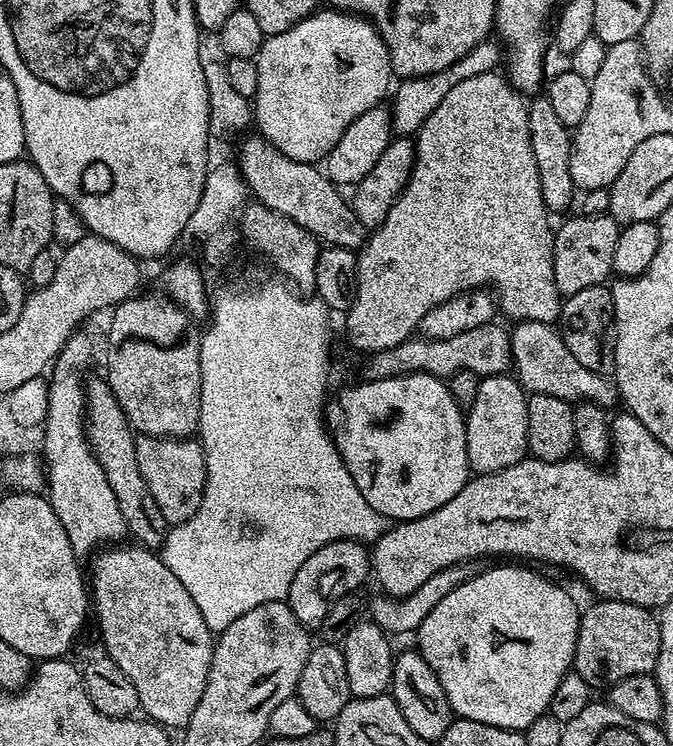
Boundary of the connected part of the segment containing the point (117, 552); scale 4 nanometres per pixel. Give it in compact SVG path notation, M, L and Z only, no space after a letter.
M124 546L105 547L95 557L96 569L92 576L90 572L90 604L94 609L94 620L96 616L100 623L100 640L105 648L103 651L133 682L139 707L147 719L168 730L183 730L190 722L198 702L202 702L202 690L206 690L214 634L206 622L202 622L202 610L198 610L198 606L194 606L194 598L186 594L186 586L174 578L172 571L153 549L143 546L120 547Z

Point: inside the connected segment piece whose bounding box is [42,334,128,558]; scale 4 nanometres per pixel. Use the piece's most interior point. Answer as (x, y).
(76, 486)

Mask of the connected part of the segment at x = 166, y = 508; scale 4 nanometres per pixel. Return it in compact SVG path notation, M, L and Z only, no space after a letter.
M137 435L136 453L138 470L142 470L142 478L146 478L146 490L150 490L154 502L158 502L165 525L190 519L198 506L202 506L202 494L206 490L206 458L199 439Z

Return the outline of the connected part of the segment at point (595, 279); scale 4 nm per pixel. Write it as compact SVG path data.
M575 214L561 228L555 229L554 242L554 283L561 297L578 294L586 286L598 286L613 275L614 245L622 225L613 216L585 216Z

